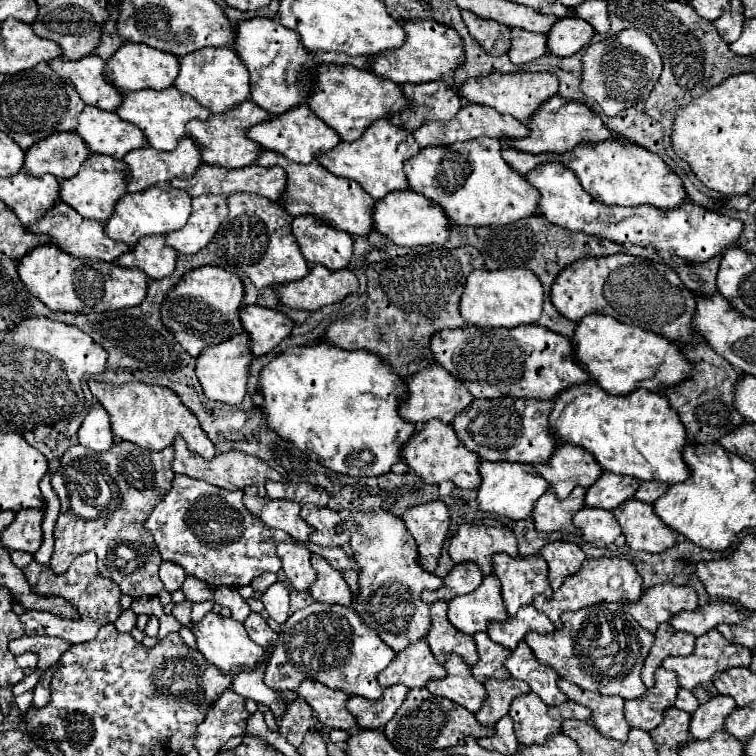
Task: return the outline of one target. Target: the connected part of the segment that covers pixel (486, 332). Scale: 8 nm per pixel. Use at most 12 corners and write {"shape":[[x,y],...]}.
{"shape":[[540,325],[444,329],[436,361],[476,397],[554,399],[590,381]]}

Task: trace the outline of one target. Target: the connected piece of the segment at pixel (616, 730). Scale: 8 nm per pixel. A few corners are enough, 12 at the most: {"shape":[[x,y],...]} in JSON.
{"shape":[[564,679],[568,699],[592,709],[604,737],[626,741],[624,699],[580,689]]}

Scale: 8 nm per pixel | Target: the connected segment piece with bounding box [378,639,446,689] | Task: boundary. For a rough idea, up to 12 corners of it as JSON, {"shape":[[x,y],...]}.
{"shape":[[426,639],[410,643],[380,671],[382,687],[404,683],[412,689],[440,679]]}

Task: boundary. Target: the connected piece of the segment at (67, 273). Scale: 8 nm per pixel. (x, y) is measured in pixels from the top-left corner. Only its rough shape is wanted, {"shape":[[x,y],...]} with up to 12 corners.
{"shape":[[56,243],[24,255],[18,275],[52,311],[136,307],[136,267],[76,259]]}

